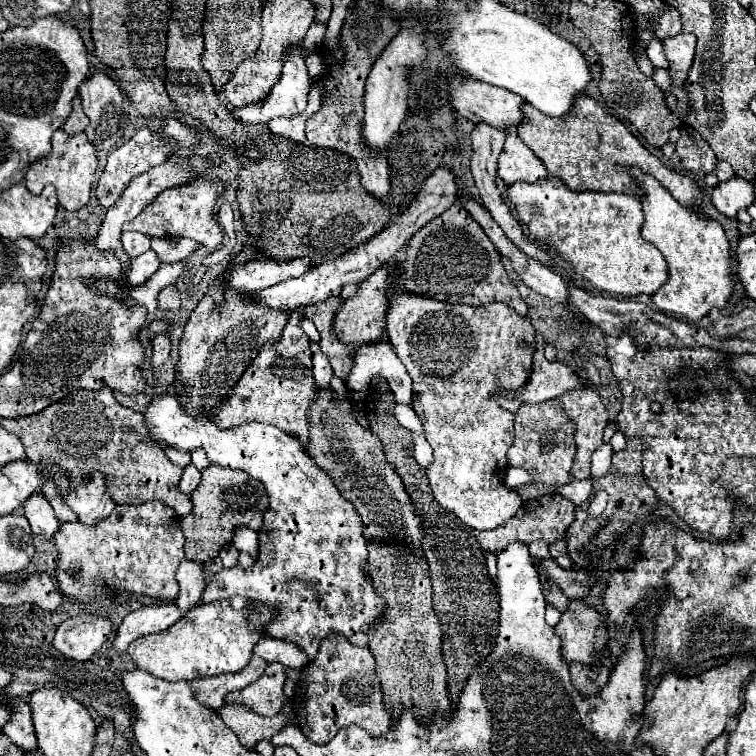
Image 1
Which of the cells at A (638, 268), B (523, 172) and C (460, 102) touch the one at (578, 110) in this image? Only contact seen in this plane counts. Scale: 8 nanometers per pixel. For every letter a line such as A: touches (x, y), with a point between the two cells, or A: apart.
A: touches (588, 189)
B: touches (532, 151)
C: touches (522, 114)

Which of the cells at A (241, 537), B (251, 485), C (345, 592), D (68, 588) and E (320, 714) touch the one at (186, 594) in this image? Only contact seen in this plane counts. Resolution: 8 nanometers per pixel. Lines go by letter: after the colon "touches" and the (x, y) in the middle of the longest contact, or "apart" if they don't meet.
A: apart
B: touches (193, 561)
C: touches (201, 592)
D: touches (177, 580)
E: apart

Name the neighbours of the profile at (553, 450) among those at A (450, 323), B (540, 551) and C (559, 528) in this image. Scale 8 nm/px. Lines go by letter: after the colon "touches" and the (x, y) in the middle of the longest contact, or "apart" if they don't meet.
A: touches (513, 441)
B: apart
C: touches (539, 497)

